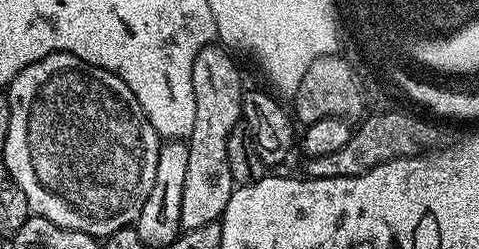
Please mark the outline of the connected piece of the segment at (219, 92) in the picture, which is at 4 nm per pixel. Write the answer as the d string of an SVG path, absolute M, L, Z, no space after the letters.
M213 43L203 45L194 59L194 131L186 141L188 166L182 197L181 230L220 221L226 203L230 203L234 178L228 158L228 140L241 124L246 92L246 86L240 82L240 69L231 55L223 44Z

